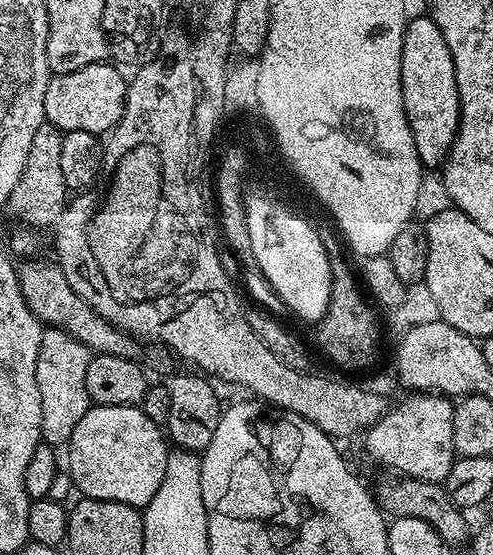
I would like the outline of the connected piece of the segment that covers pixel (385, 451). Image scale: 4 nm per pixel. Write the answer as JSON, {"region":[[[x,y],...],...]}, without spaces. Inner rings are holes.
{"region":[[[413,393],[408,398],[406,403],[399,404],[394,411],[392,408],[385,418],[369,428],[364,436],[365,447],[375,462],[390,467],[398,476],[444,484],[455,462],[454,404],[433,393]]]}

